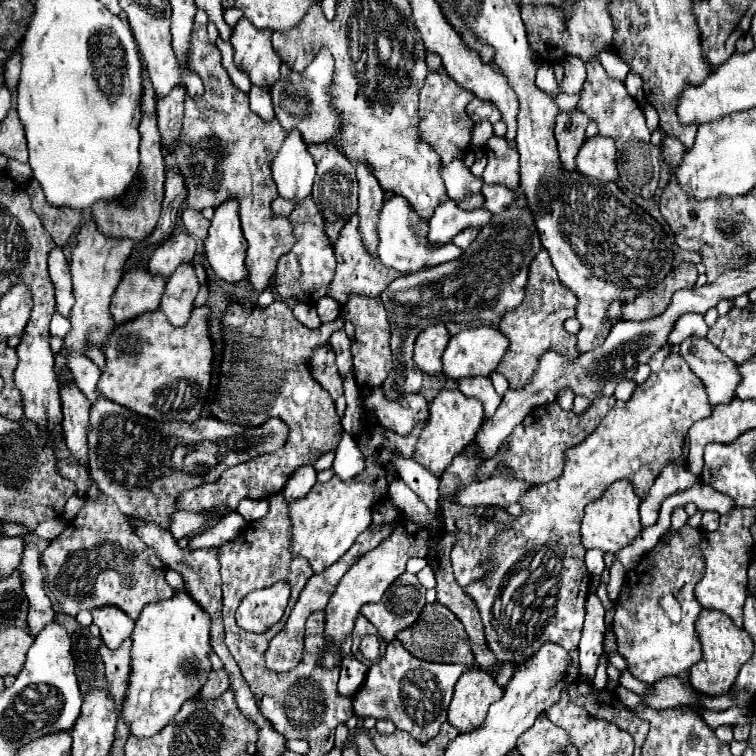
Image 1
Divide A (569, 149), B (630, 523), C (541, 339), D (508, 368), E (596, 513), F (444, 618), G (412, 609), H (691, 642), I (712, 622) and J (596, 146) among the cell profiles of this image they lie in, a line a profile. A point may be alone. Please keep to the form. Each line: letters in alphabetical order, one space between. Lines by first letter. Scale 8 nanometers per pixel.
A
B E
C D
F
G
H
I
J

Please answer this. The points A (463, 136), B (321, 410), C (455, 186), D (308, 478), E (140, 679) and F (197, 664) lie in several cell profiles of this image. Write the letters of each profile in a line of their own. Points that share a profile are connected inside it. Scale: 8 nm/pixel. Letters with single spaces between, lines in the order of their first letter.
A
B
C
D
E F

